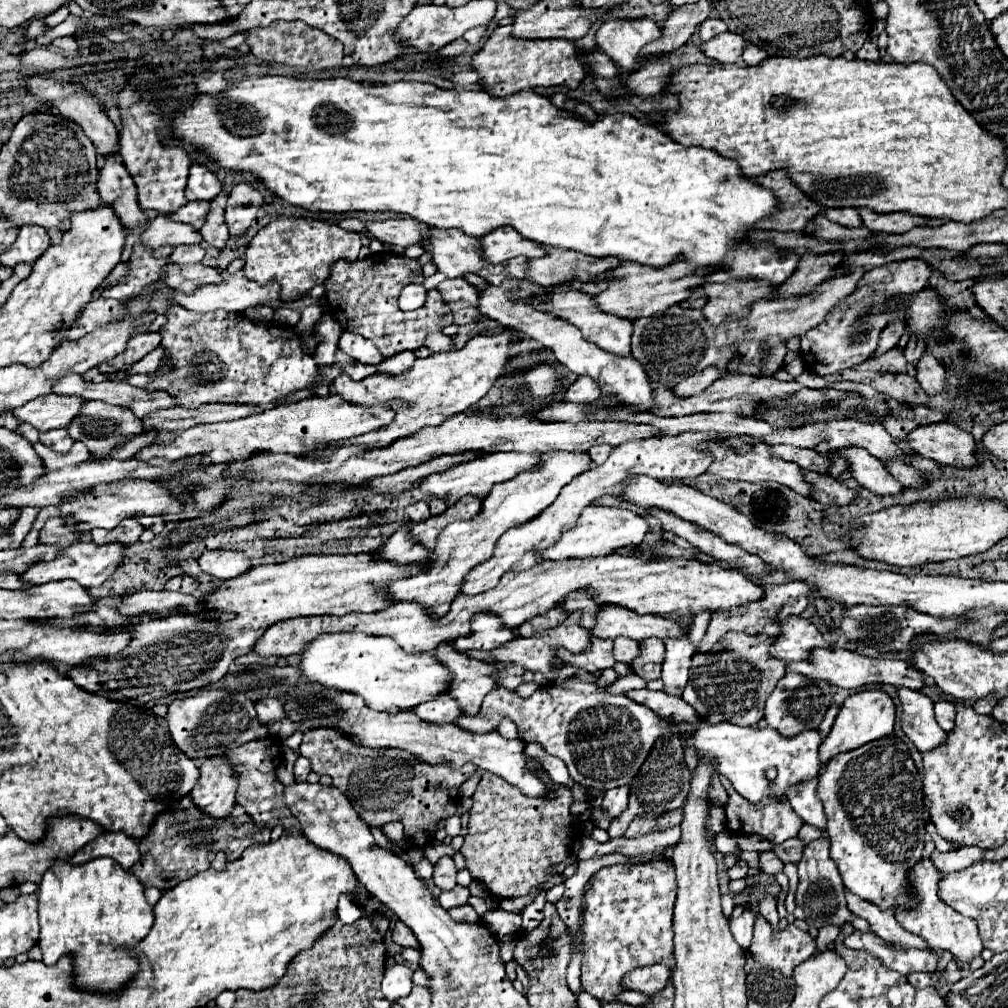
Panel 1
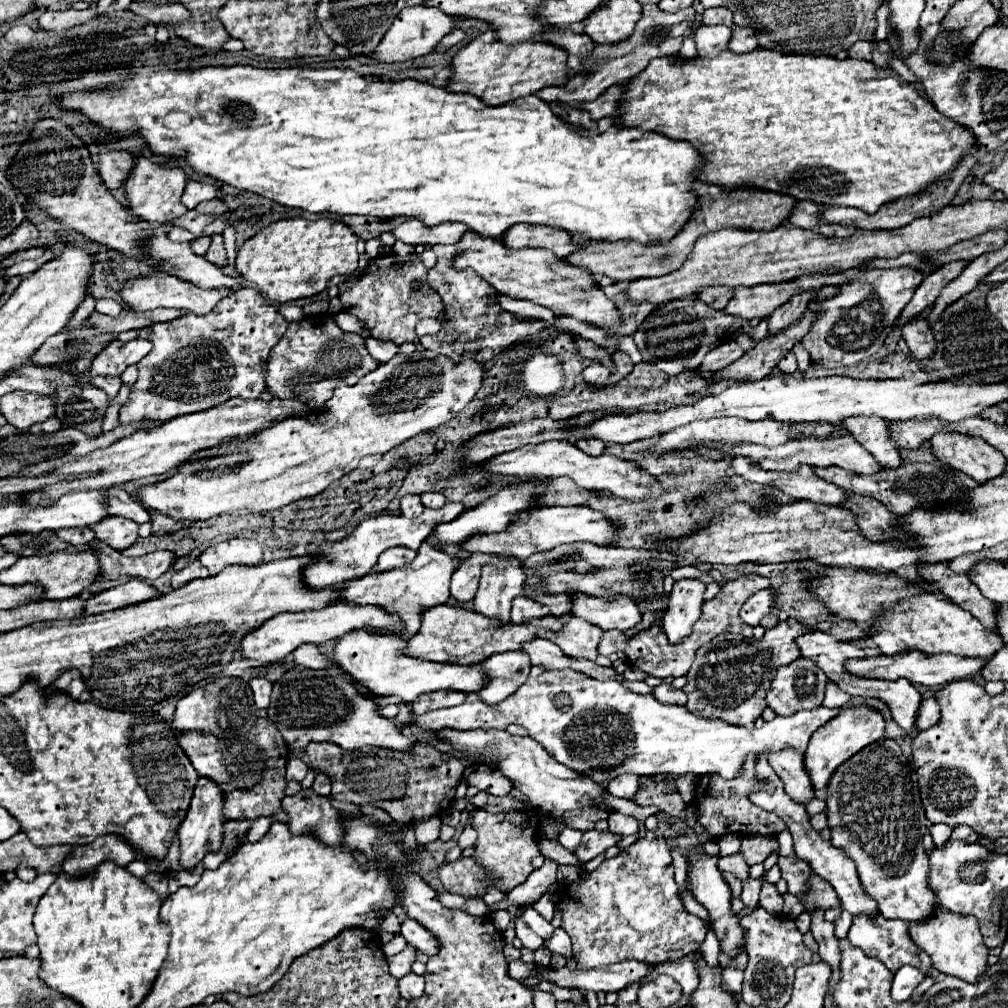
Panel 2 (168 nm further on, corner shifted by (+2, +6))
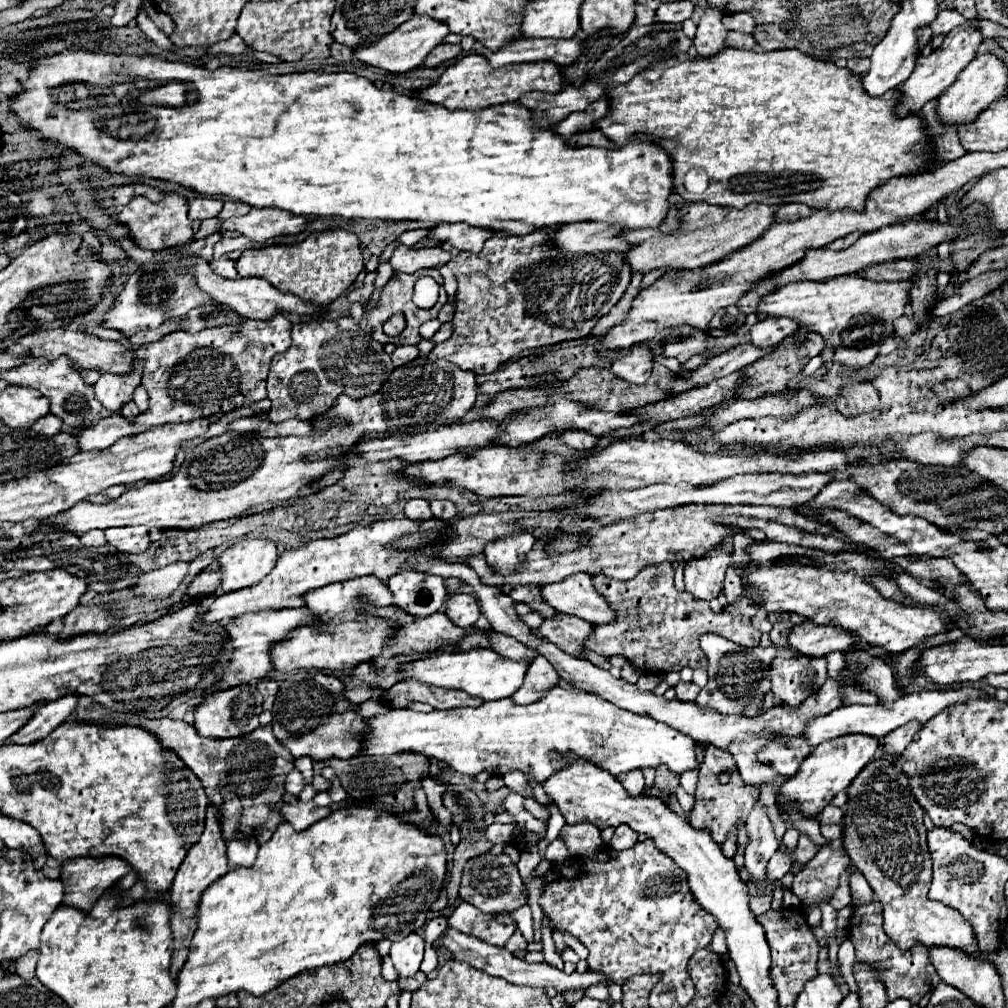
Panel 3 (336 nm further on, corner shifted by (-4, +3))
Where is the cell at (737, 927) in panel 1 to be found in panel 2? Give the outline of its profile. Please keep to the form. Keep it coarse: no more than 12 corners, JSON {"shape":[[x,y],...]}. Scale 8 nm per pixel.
{"shape":[[750,880],[742,888],[744,908],[758,906],[760,880]]}

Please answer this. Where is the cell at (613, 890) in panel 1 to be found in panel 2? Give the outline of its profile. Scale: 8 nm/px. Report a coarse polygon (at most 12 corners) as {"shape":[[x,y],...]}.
{"shape":[[648,830],[558,906],[580,970],[662,964],[708,932]]}

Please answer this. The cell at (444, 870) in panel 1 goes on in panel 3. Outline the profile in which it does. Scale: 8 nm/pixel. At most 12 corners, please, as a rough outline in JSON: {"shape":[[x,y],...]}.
{"shape":[[512,859],[464,865],[460,897],[484,913],[526,903]]}

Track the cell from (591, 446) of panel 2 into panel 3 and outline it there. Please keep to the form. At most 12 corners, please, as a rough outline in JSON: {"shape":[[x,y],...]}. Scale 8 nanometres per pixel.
{"shape":[[566,431],[560,441],[576,451],[590,451],[598,437],[584,431]]}

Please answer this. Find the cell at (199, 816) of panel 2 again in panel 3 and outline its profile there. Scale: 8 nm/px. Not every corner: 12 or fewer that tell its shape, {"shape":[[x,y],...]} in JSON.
{"shape":[[218,809],[170,889],[174,953],[186,963],[202,893],[230,871]]}

